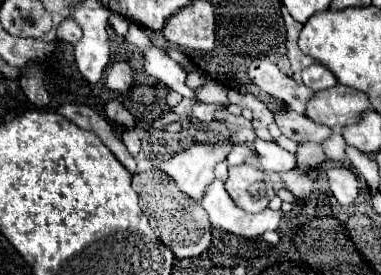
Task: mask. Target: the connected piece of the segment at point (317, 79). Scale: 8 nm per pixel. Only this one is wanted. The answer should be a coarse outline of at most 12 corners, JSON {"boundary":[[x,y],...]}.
{"boundary":[[322,64],[302,70],[302,82],[314,92],[338,84]]}

